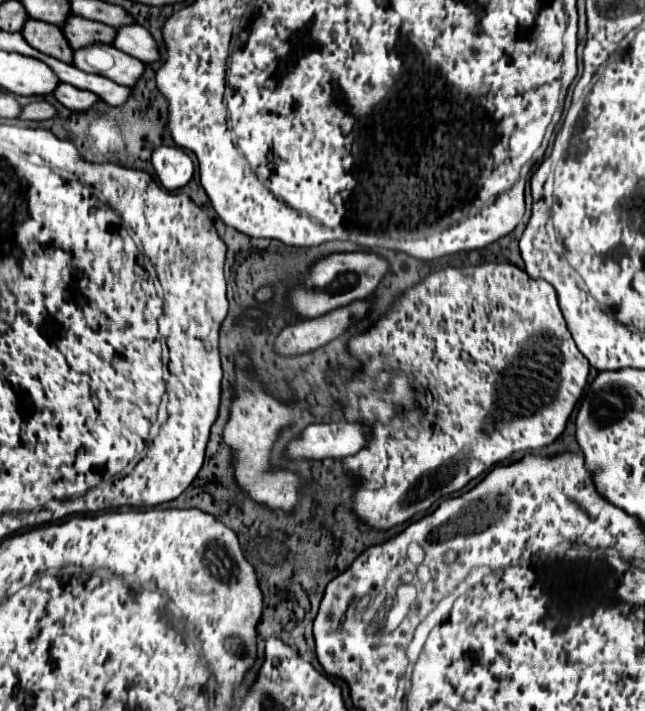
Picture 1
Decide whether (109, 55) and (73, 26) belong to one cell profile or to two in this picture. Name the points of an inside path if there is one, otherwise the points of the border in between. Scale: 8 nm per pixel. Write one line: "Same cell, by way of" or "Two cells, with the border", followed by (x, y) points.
Two cells, with the border (73, 50), (79, 49), (80, 47), (85, 47), (86, 45), (91, 45), (95, 42), (104, 42), (105, 44), (112, 44)

